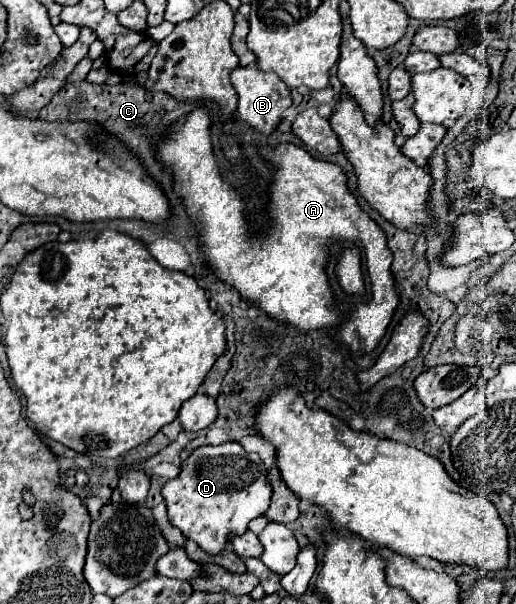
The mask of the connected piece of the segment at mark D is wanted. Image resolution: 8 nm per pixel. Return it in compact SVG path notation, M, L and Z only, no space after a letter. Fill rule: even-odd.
M231 441L217 447L199 447L183 461L181 473L161 489L169 523L195 541L205 553L217 555L231 535L243 535L251 519L263 515L271 503L271 485L257 453L247 453Z

